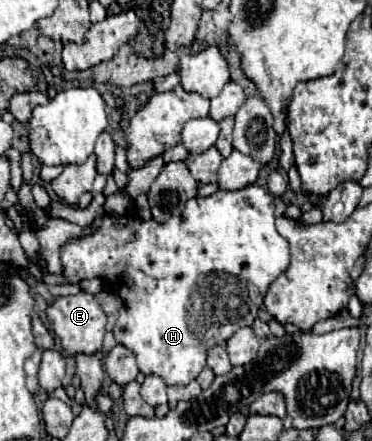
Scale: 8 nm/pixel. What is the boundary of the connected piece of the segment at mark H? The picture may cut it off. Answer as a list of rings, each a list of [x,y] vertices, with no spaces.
[[[246,186],[242,190],[234,190],[234,192],[228,192],[228,190],[218,190],[214,192],[212,196],[208,198],[192,198],[186,202],[186,208],[182,212],[182,220],[180,218],[170,218],[168,222],[164,224],[158,224],[156,220],[150,220],[150,222],[144,222],[140,220],[138,216],[122,216],[122,218],[116,218],[116,216],[100,216],[94,220],[92,224],[96,228],[94,234],[90,236],[82,236],[78,240],[70,240],[64,248],[62,248],[62,266],[64,266],[64,276],[70,278],[72,284],[76,284],[78,280],[82,278],[94,278],[94,276],[104,276],[108,280],[110,286],[116,288],[116,292],[120,294],[122,298],[122,308],[120,308],[120,316],[116,320],[116,326],[114,326],[114,336],[120,344],[124,344],[126,348],[130,348],[134,354],[136,354],[136,362],[138,362],[138,368],[142,374],[156,374],[160,376],[166,384],[176,384],[176,386],[184,386],[188,384],[190,380],[194,380],[200,370],[206,366],[206,352],[210,346],[214,344],[220,344],[220,342],[226,342],[238,328],[244,328],[244,326],[252,326],[258,310],[262,308],[262,300],[264,300],[264,294],[268,290],[268,286],[278,278],[278,274],[282,274],[286,268],[288,268],[288,262],[290,262],[290,252],[288,252],[288,242],[276,232],[276,226],[274,226],[274,198],[272,194],[262,188],[262,186]]]

